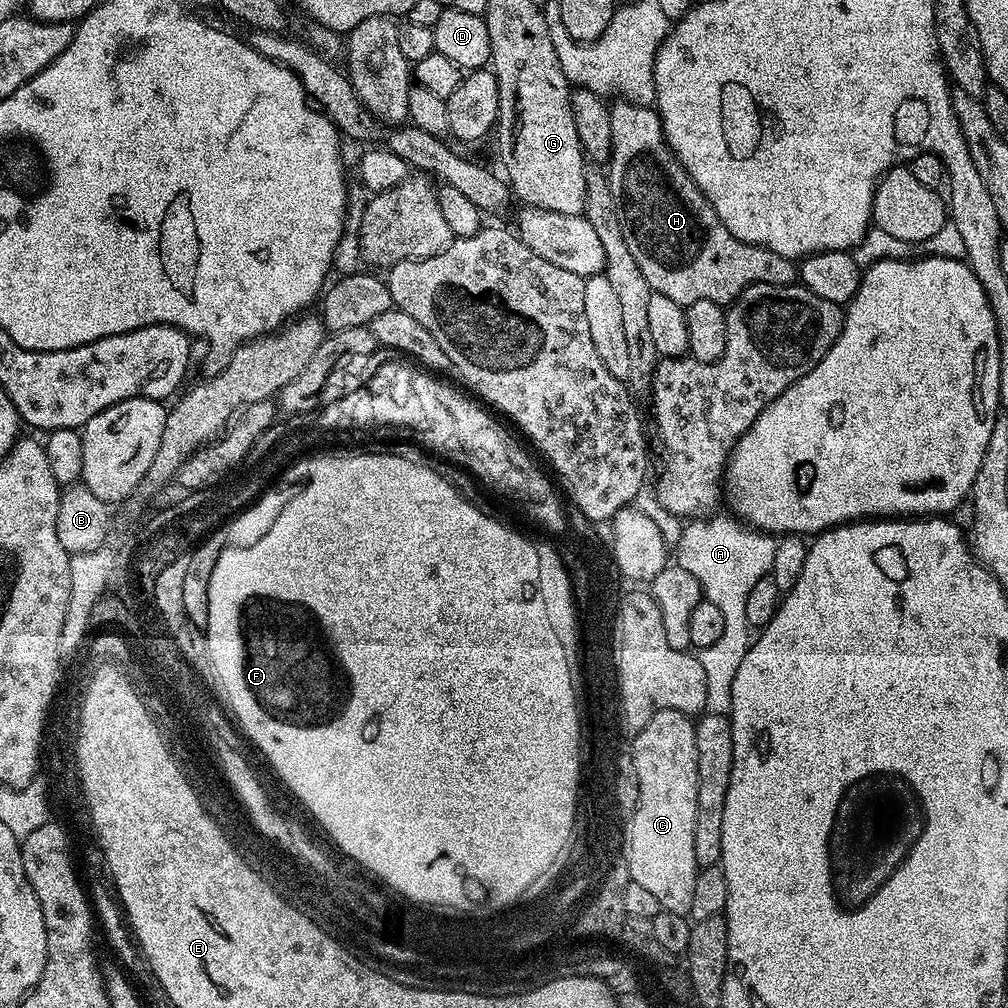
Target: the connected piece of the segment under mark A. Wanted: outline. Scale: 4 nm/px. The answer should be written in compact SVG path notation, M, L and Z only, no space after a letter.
M720 514L711 518L689 519L674 547L675 563L682 570L694 574L700 583L703 599L714 602L726 621L722 638L718 638L714 646L706 646L698 652L700 665L706 673L706 709L719 716L728 716L732 711L734 674L738 674L738 666L742 666L742 658L746 658L748 653L750 629L746 622L746 598L754 582L771 573L774 562L774 540L769 533L741 526L735 519L727 519L723 520Z

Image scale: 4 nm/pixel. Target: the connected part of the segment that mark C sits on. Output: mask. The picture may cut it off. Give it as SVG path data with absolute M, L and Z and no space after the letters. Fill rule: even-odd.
M662 710L658 714L654 714L654 718L650 718L650 722L646 722L646 726L642 726L632 748L636 751L636 764L639 765L640 780L643 780L643 795L641 796L640 812L637 813L636 824L633 825L633 833L630 836L630 858L634 873L631 880L638 882L638 886L644 887L650 894L654 894L654 898L658 898L663 911L673 912L679 916L688 916L690 901L694 899L694 882L698 871L698 865L694 858L694 818L698 810L698 742L696 741L696 725L693 717L682 714L678 710Z

